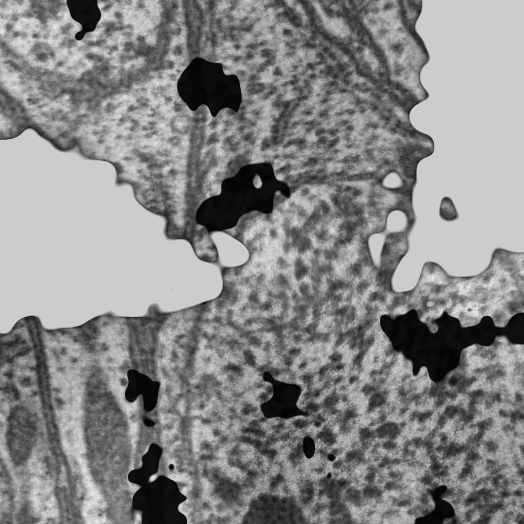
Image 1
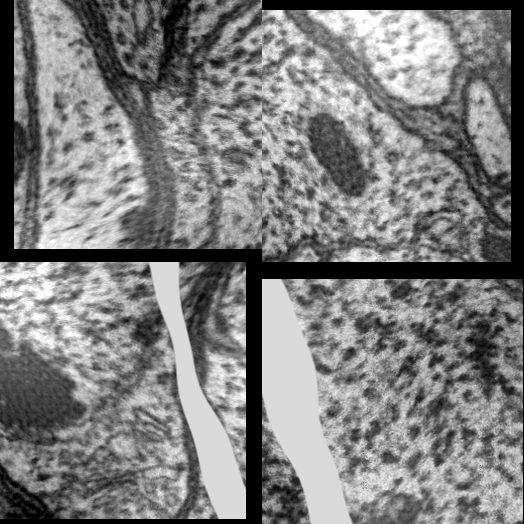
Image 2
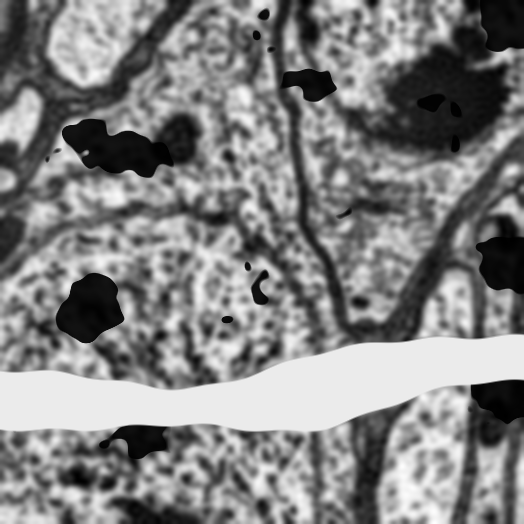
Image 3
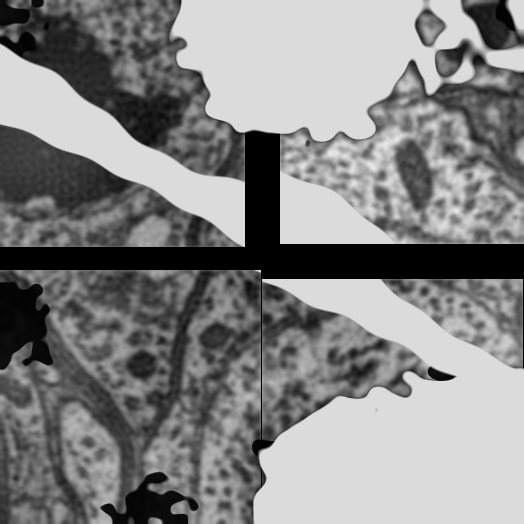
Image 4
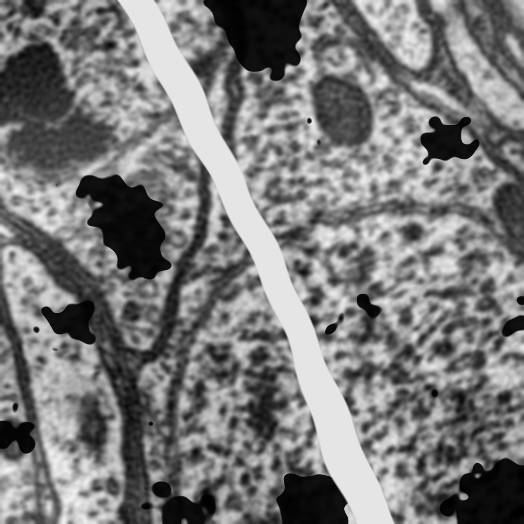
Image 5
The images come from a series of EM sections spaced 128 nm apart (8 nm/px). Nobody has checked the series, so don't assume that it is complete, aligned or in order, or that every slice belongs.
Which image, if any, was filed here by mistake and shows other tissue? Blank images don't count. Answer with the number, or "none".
none

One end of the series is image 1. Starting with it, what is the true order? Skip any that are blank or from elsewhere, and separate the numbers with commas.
1, 5, 2, 3, 4

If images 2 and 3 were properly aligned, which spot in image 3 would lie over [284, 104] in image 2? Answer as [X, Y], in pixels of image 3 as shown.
[234, 69]

